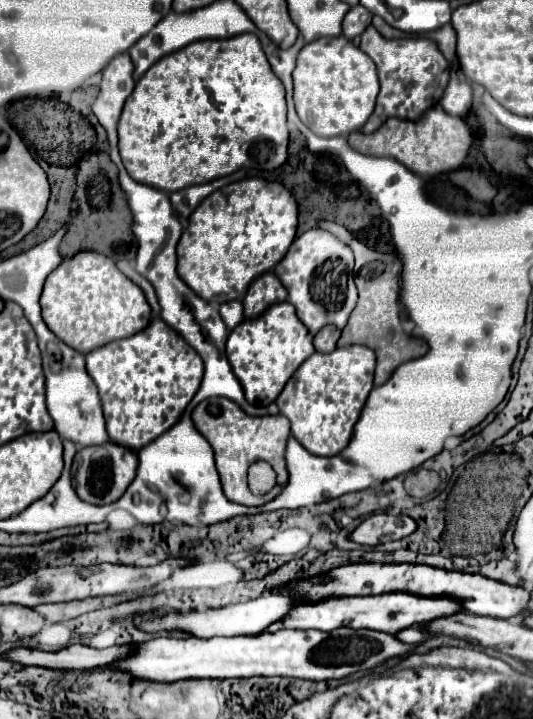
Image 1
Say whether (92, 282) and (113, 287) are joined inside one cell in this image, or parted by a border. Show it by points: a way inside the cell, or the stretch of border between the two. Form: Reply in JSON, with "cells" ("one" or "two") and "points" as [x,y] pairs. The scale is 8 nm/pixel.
{"cells":"one","points":[[102,286]]}

